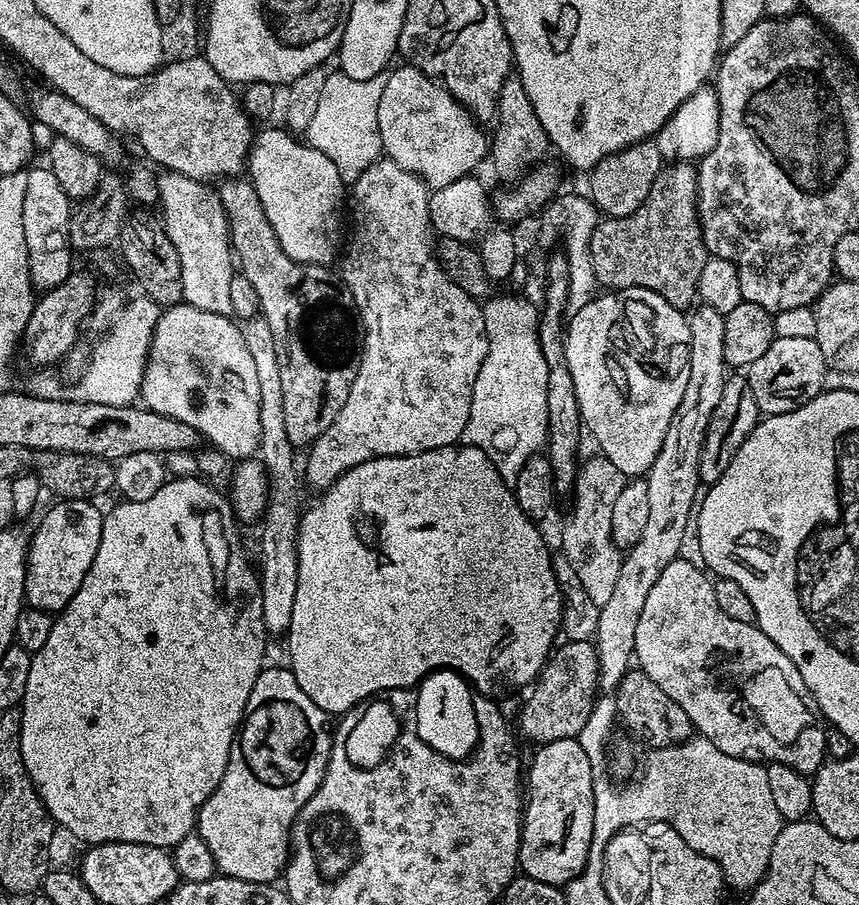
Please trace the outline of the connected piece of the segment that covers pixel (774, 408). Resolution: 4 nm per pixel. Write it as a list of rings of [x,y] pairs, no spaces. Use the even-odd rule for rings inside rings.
[[[777,336],[772,341],[770,350],[766,350],[766,354],[762,354],[762,358],[758,358],[758,362],[754,362],[748,367],[746,375],[750,382],[750,391],[754,394],[754,402],[758,402],[761,413],[765,417],[770,417],[793,412],[795,408],[800,408],[806,402],[813,400],[815,396],[819,396],[824,391],[824,376],[828,373],[828,369],[828,363],[825,362],[816,339]]]

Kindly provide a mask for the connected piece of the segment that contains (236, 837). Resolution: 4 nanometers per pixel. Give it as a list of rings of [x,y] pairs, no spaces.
[[[265,666],[260,669],[258,678],[254,682],[254,690],[250,690],[250,698],[246,702],[244,716],[240,720],[239,728],[236,729],[236,739],[232,741],[232,749],[230,750],[230,758],[226,762],[226,770],[214,790],[214,794],[210,794],[210,798],[206,798],[206,802],[200,808],[200,813],[196,816],[195,831],[202,838],[202,842],[206,842],[206,846],[216,863],[217,873],[221,876],[229,876],[230,878],[242,878],[246,882],[270,884],[281,879],[282,873],[288,867],[292,825],[296,823],[302,806],[306,806],[306,802],[310,802],[314,790],[318,790],[318,786],[328,769],[328,759],[332,753],[334,724],[333,721],[328,721],[331,720],[329,713],[324,712],[318,706],[314,706],[314,702],[310,702],[310,698],[306,698],[302,686],[298,686],[291,667],[283,667],[271,668],[271,666]]]

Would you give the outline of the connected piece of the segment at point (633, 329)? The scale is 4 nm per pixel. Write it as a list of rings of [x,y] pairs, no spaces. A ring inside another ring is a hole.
[[[621,288],[617,292],[608,290],[603,294],[595,295],[590,302],[586,303],[586,306],[573,311],[571,317],[572,321],[570,319],[567,321],[564,333],[564,353],[570,370],[570,378],[574,378],[574,394],[578,398],[578,410],[583,427],[586,429],[587,435],[589,432],[596,439],[596,444],[600,447],[597,448],[599,455],[609,459],[624,476],[627,478],[643,477],[650,470],[658,450],[662,450],[666,430],[670,430],[670,422],[678,410],[678,402],[682,402],[682,394],[686,394],[686,382],[690,378],[690,326],[688,325],[688,316],[681,309],[670,306],[670,302],[666,302],[666,298],[662,298],[662,294],[654,294],[654,290]]]

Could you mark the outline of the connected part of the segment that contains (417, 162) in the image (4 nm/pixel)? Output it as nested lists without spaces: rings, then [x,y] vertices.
[[[409,64],[390,72],[378,103],[378,128],[380,128],[383,155],[402,170],[410,170],[429,189],[435,190],[475,173],[480,163],[485,163],[490,152],[487,133],[480,132],[481,125],[463,104],[458,103],[428,73]]]

